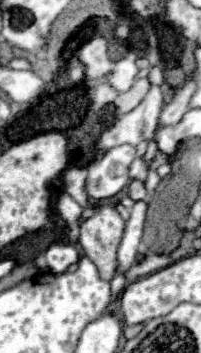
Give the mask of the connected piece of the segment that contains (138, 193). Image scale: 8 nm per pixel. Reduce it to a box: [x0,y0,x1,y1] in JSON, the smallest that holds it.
[128,180,148,200]

